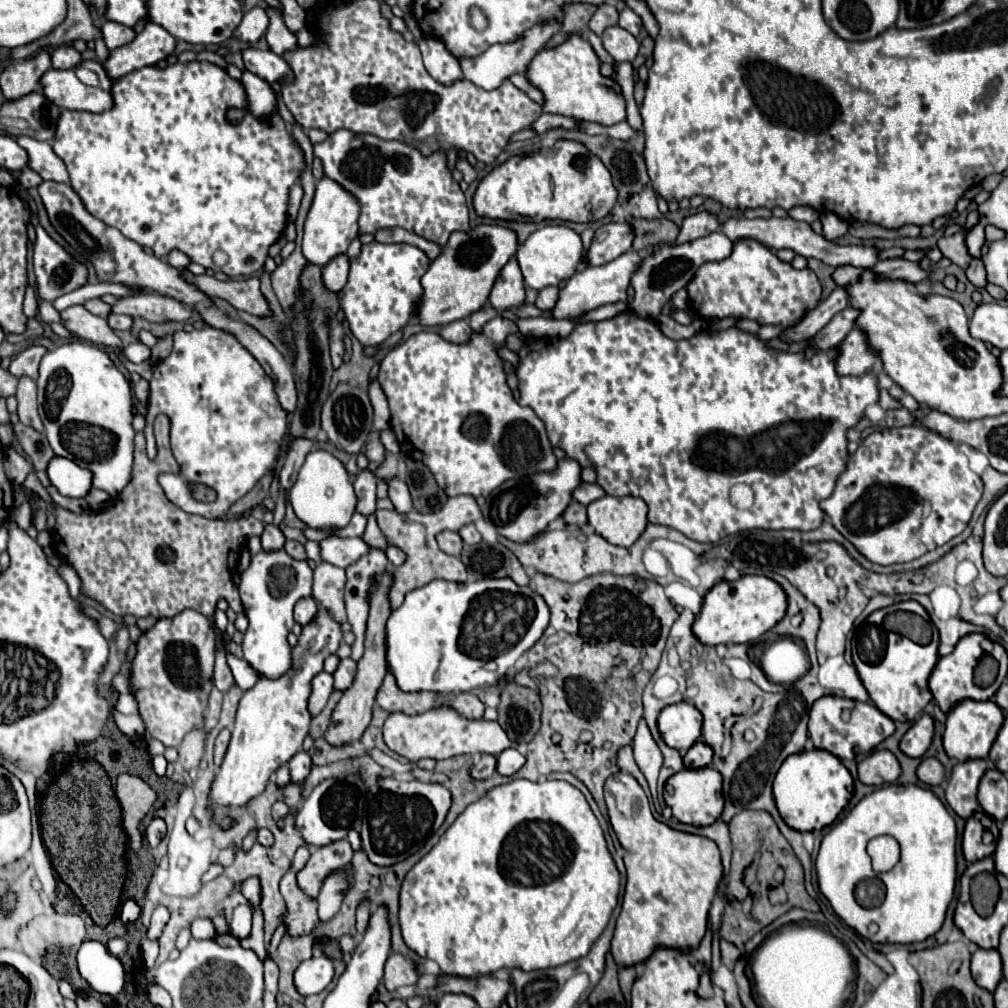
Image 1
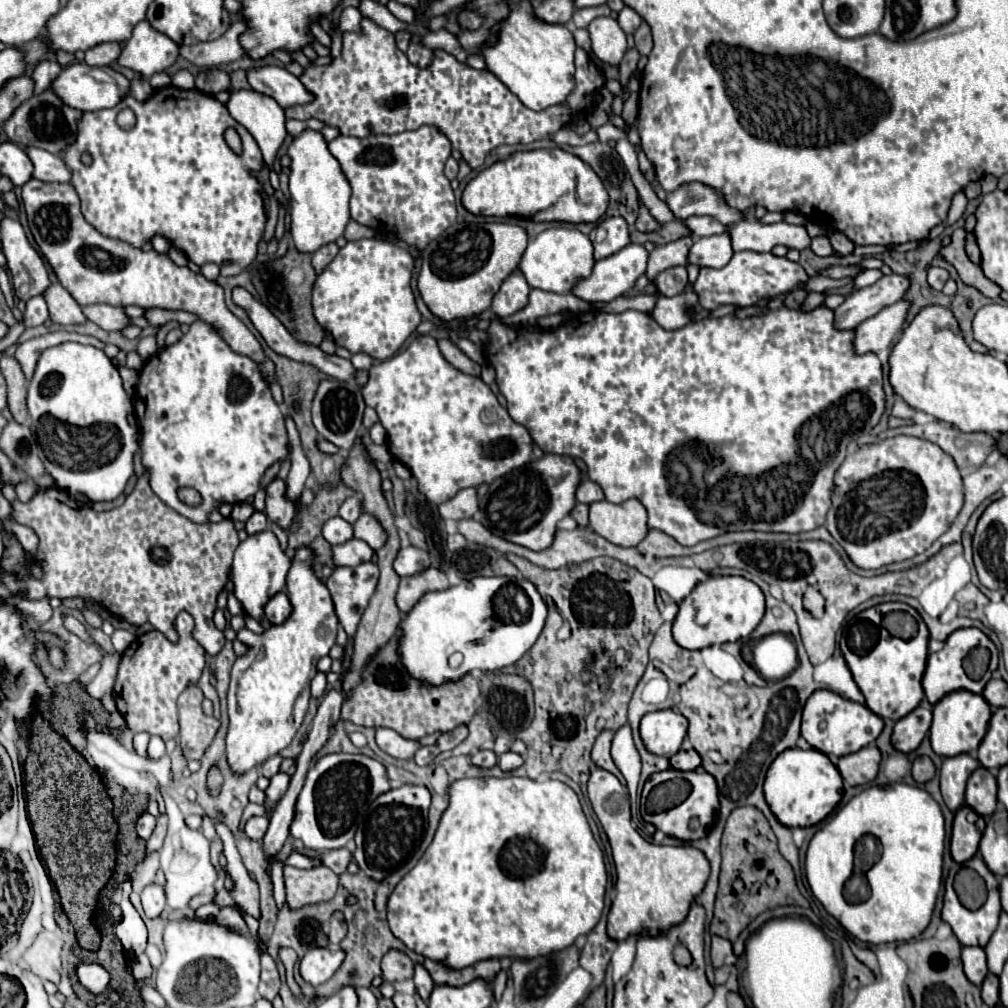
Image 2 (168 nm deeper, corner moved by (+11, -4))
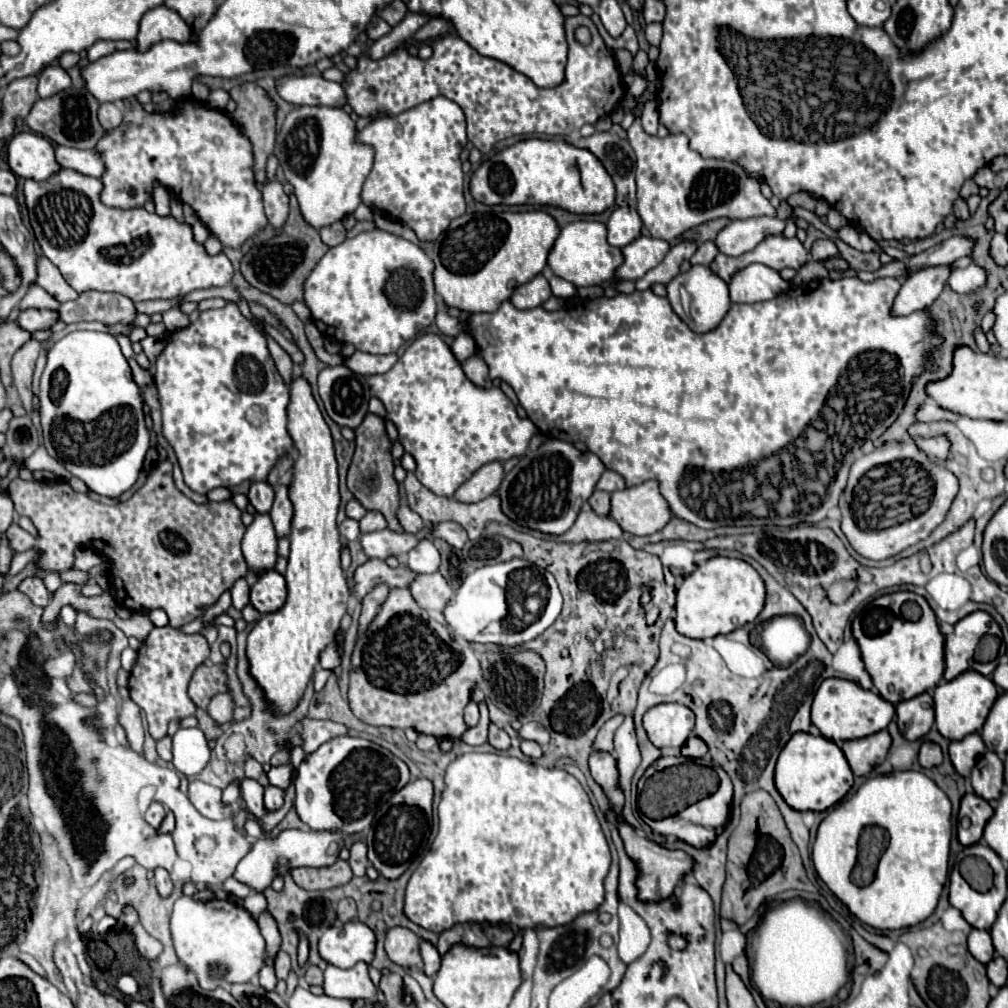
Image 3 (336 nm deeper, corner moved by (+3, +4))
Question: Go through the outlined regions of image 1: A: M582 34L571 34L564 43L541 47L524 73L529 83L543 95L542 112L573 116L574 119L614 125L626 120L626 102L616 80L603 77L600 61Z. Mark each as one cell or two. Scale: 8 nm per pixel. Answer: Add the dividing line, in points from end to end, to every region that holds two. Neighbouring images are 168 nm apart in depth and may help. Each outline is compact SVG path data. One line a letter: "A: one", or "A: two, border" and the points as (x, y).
A: one

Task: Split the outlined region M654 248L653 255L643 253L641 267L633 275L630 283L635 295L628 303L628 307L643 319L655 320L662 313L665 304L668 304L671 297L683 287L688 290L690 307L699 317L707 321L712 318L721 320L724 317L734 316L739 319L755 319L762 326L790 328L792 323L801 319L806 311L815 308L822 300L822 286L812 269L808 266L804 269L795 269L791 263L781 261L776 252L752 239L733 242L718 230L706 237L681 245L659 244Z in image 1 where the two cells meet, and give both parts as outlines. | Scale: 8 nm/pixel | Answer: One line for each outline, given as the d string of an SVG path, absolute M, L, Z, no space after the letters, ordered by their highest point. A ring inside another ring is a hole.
M713 231L706 237L695 239L681 245L670 246L670 244L656 245L653 255L643 253L643 262L631 279L630 285L633 287L635 295L630 301L629 308L634 314L643 319L655 320L662 313L665 304L668 304L671 297L692 280L697 269L711 261L723 261L728 259L733 252L734 242L720 233Z
M743 239L734 242L733 252L728 259L723 261L711 261L701 265L695 276L686 285L688 290L690 307L694 309L703 320L712 318L724 319L734 316L739 319L755 319L764 325L790 328L806 312L810 311L822 300L822 286L819 278L812 269L795 269L791 263L781 261L776 252L762 246L762 243L754 242L752 239Z

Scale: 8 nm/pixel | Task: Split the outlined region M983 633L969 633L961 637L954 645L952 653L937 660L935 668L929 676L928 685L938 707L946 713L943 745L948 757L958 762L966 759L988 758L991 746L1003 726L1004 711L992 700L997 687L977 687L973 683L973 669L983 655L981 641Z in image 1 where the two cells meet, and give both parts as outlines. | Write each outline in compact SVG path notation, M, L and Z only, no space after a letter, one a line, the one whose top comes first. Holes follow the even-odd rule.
M969 633L965 637L961 637L959 642L954 645L952 653L945 655L937 660L935 668L929 676L928 685L933 694L934 701L943 713L948 713L959 701L963 699L974 699L975 701L992 700L995 696L997 687L977 687L973 683L973 669L979 661L979 657L983 655L981 641L986 635L983 633Z
M963 699L963 701L959 701L946 713L942 747L948 757L958 762L963 762L966 759L987 759L991 746L993 746L993 742L1003 726L1004 714L1001 707L998 707L993 700Z

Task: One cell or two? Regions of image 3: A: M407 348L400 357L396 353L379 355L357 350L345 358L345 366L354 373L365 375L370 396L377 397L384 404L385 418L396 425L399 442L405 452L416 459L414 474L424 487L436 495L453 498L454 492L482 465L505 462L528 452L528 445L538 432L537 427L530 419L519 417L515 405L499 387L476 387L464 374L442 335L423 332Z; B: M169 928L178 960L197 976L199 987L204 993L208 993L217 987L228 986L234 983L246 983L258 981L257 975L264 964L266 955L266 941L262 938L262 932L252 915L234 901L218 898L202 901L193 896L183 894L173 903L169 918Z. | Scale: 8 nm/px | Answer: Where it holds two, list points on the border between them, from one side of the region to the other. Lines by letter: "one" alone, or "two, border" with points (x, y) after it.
A: two, border (399, 357), (385, 372), (366, 377)
B: one

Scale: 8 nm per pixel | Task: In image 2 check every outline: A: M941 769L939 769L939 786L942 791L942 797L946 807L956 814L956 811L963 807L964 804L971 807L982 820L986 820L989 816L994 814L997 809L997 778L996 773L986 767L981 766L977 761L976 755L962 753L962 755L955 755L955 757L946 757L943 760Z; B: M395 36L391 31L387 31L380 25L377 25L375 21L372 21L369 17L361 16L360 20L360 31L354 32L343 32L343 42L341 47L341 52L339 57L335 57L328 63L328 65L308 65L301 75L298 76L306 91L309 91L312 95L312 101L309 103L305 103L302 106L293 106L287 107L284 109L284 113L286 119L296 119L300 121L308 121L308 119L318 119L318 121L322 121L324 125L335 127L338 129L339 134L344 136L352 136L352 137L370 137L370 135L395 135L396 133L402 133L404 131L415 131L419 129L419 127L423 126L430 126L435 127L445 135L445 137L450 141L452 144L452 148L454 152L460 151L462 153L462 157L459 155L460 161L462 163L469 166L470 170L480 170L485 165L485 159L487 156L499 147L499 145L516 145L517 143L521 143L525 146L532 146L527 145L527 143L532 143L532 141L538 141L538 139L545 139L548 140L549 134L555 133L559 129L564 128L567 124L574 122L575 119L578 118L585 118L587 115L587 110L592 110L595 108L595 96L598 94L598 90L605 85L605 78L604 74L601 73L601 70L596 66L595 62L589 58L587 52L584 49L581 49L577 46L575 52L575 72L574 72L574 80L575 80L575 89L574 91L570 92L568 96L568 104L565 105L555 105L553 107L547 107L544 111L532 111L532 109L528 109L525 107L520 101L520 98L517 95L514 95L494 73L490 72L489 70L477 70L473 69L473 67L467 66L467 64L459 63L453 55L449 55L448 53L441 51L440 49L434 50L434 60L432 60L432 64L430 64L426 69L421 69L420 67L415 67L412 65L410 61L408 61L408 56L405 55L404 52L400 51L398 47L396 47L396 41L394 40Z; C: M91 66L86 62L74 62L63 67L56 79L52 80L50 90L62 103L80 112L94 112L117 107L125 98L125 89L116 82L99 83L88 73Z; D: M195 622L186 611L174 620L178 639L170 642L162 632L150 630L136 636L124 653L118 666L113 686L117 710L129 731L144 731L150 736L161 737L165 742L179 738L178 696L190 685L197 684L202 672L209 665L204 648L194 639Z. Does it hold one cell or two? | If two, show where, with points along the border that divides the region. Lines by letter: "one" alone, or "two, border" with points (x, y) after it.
A: two, border (980, 766), (967, 779), (964, 791), (965, 803)
B: one
C: one
D: one

